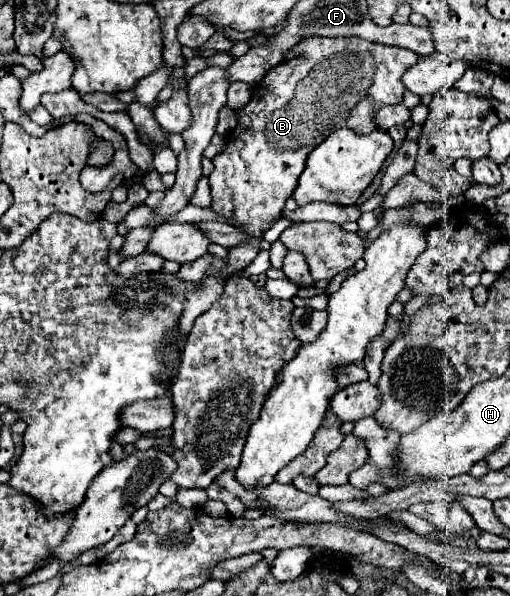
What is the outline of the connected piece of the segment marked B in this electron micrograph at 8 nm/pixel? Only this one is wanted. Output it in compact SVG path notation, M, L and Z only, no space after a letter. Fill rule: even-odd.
M309 37L307 41L301 41L299 45L295 45L293 53L297 53L299 57L279 63L275 69L271 69L263 77L263 85L259 81L251 89L251 101L243 109L237 111L237 127L231 131L227 147L219 155L213 157L215 169L209 175L209 187L213 195L211 211L217 215L223 215L225 219L231 219L237 229L243 229L243 233L251 237L251 243L247 241L247 245L227 249L229 255L227 255L227 265L223 267L223 271L215 275L215 279L207 277L199 281L199 289L187 295L183 313L179 317L179 325L159 345L159 355L161 357L173 355L173 363L175 363L175 367L167 369L167 377L169 377L167 385L171 385L171 379L177 373L177 365L181 361L181 349L191 333L191 325L195 317L205 313L217 301L219 293L223 293L223 285L227 277L245 269L257 257L261 249L259 245L255 245L255 241L259 241L259 237L263 237L263 233L281 217L285 201L291 197L293 189L297 187L297 179L305 169L305 161L311 149L323 143L325 137L329 137L335 129L341 129L341 127L353 129L355 133L373 133L377 129L375 113L385 105L395 105L403 101L405 85L401 77L409 67L413 67L419 61L419 55L413 51L371 43L359 37L339 37L339 39Z

